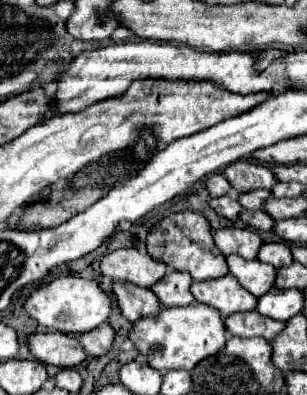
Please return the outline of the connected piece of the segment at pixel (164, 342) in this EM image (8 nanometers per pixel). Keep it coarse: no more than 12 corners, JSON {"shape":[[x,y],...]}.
{"shape":[[163,309],[129,339],[161,373],[191,371],[227,343],[217,309]]}

